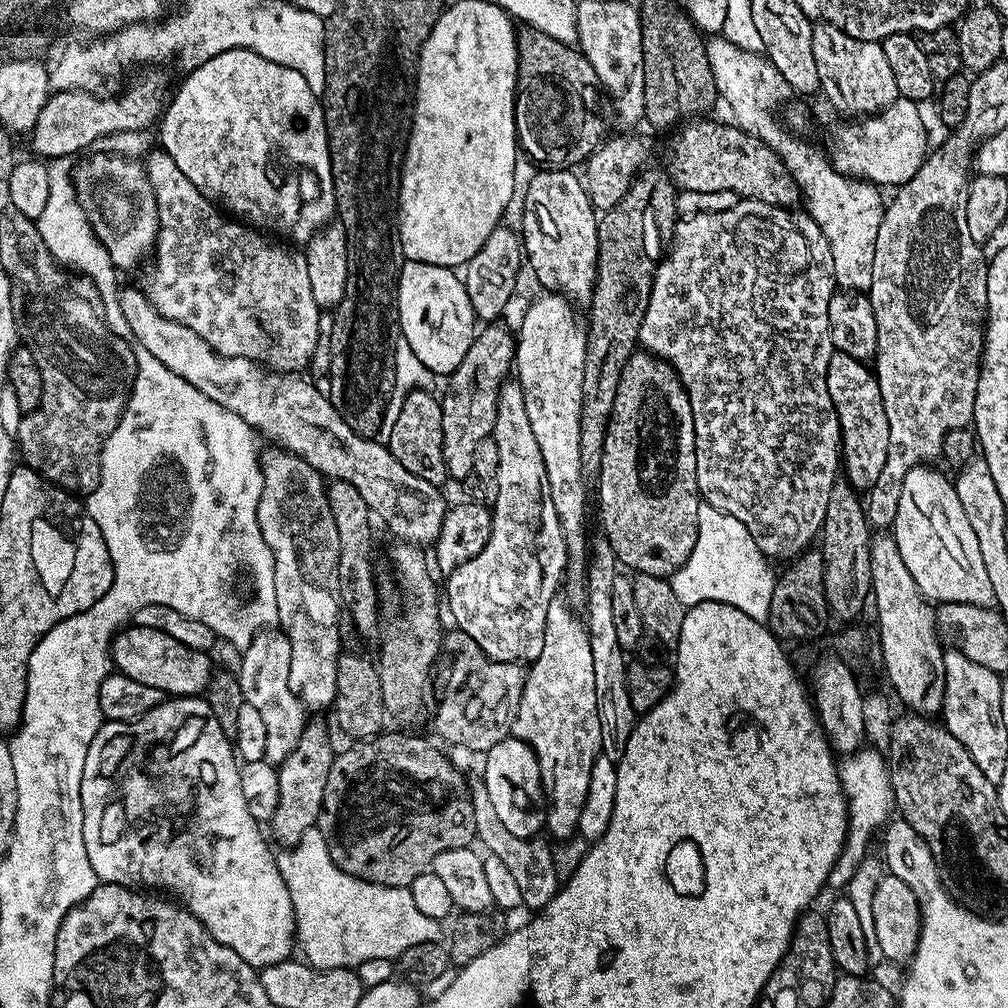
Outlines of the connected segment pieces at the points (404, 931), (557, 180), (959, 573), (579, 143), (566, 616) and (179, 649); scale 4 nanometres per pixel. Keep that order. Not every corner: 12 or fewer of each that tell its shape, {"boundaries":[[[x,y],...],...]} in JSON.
{"boundaries":[[[319,827],[276,861],[314,968],[441,939],[411,887],[346,874]],[[572,170],[524,192],[522,248],[542,279],[587,305],[597,209]],[[900,484],[892,535],[936,604],[995,605],[956,485]],[[516,34],[516,139],[540,166],[605,143],[579,47]],[[546,610],[511,735],[536,751],[553,841],[601,755],[585,621]],[[125,627],[111,653],[119,675],[168,698],[200,696],[208,652],[153,628]]]}

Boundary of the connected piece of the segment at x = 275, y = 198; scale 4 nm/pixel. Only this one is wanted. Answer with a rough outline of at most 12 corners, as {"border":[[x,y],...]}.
{"border":[[245,48],[191,69],[159,147],[307,242],[336,216],[324,105]]}

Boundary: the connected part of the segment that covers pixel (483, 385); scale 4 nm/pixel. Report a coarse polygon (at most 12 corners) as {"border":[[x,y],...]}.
{"border":[[477,331],[443,397],[444,461],[469,479],[496,425],[516,336]]}

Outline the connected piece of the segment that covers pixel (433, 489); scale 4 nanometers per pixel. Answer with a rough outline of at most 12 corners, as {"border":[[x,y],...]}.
{"border":[[121,287],[131,339],[261,437],[350,482],[400,542],[446,507],[300,374],[218,354]]}

